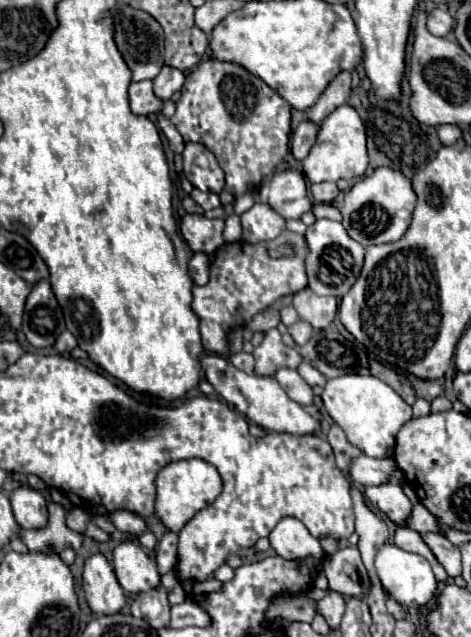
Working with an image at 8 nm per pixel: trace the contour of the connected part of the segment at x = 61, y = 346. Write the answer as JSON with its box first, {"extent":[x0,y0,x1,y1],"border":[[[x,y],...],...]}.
{"extent":[54,331,76,355],"border":[[[64,331],[64,333],[56,339],[56,343],[54,343],[54,349],[56,349],[60,355],[70,353],[74,347],[76,347],[76,337],[70,335],[68,331]]]}

